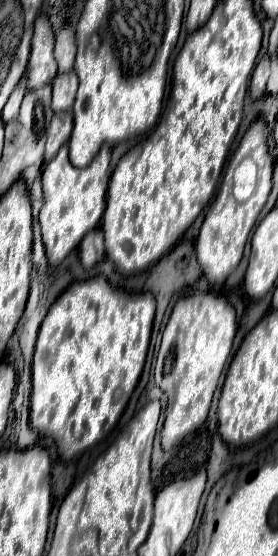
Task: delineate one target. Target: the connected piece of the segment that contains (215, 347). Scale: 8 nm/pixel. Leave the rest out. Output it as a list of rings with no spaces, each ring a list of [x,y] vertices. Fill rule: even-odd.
[[[196,291],[192,295],[180,297],[174,303],[170,321],[162,335],[162,345],[158,351],[154,381],[166,393],[168,407],[166,407],[166,421],[162,427],[162,447],[170,449],[180,439],[184,439],[192,429],[198,429],[210,409],[210,401],[214,389],[218,385],[220,373],[224,363],[230,355],[230,347],[236,335],[236,311],[228,301],[214,293]],[[168,353],[174,355],[174,363],[170,373],[164,373],[164,359]]]

